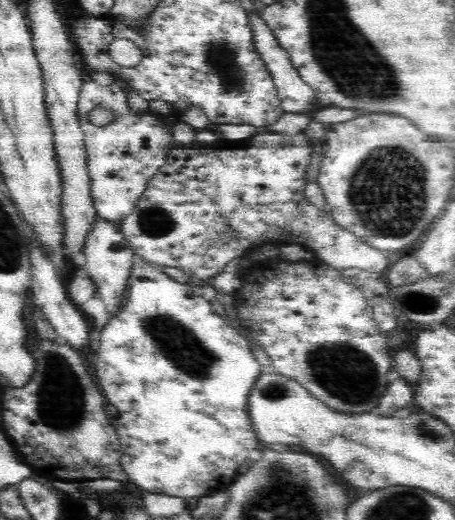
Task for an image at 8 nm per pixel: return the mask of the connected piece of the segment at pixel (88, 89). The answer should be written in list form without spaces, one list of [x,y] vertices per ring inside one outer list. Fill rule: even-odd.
[[[91,80],[82,85],[77,104],[84,128],[84,151],[91,176],[92,202],[98,217],[117,224],[134,210],[146,190],[146,184],[160,170],[160,166],[164,166],[170,150],[176,146],[172,128],[164,124],[164,117],[153,111],[134,113],[127,100],[120,83],[115,81],[103,87]],[[94,108],[110,108],[116,118],[104,126],[89,124],[87,117]]]

